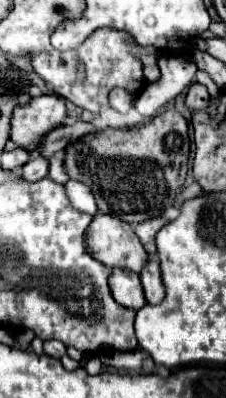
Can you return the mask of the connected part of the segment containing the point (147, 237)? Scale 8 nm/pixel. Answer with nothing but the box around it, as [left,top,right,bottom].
[135,217,167,257]

